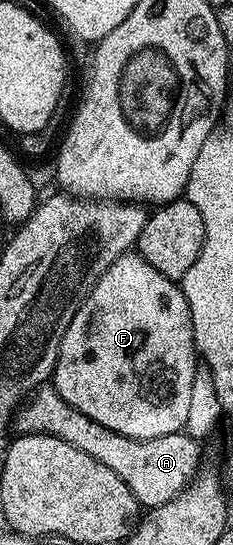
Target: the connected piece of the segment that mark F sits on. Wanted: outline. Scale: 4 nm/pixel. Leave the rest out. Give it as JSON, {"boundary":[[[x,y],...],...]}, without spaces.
{"boundary":[[[130,252],[122,254],[119,260],[115,260],[115,264],[109,266],[109,271],[97,281],[96,286],[90,290],[88,298],[77,310],[73,323],[69,325],[63,336],[61,354],[57,358],[57,367],[53,370],[51,385],[59,392],[59,396],[63,396],[63,400],[67,400],[67,404],[79,408],[83,416],[91,416],[91,420],[103,424],[103,428],[111,428],[111,432],[119,432],[128,438],[151,440],[168,434],[180,434],[184,431],[185,421],[191,412],[191,398],[198,369],[199,355],[197,346],[193,342],[193,316],[189,311],[184,289],[174,279],[168,278],[163,272],[153,268],[142,254]]]}

